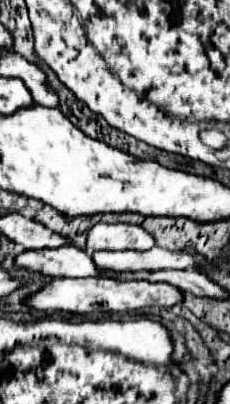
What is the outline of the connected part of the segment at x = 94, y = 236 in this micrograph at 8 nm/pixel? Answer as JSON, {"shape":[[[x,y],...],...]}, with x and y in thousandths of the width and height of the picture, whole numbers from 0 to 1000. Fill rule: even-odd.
{"shape":[[[413,554],[378,584],[378,614],[396,619],[604,619],[630,624],[674,609],[613,559],[587,554]]]}

